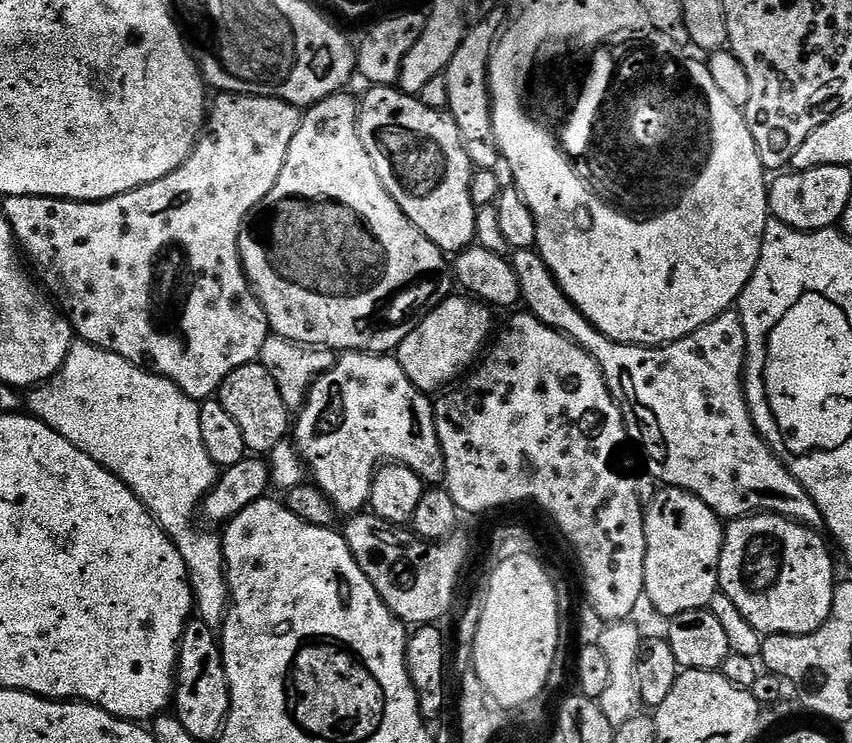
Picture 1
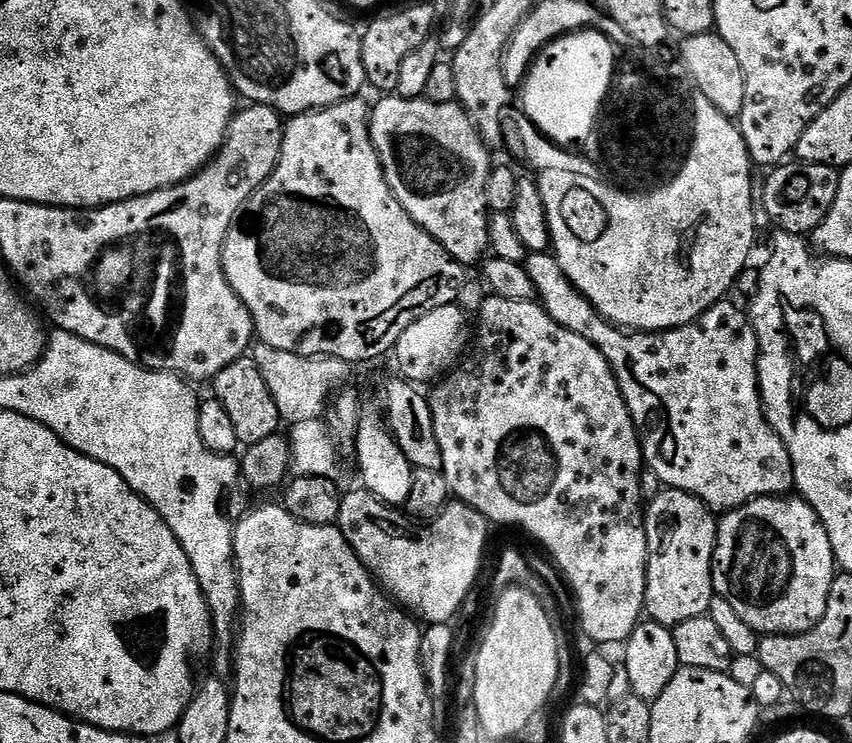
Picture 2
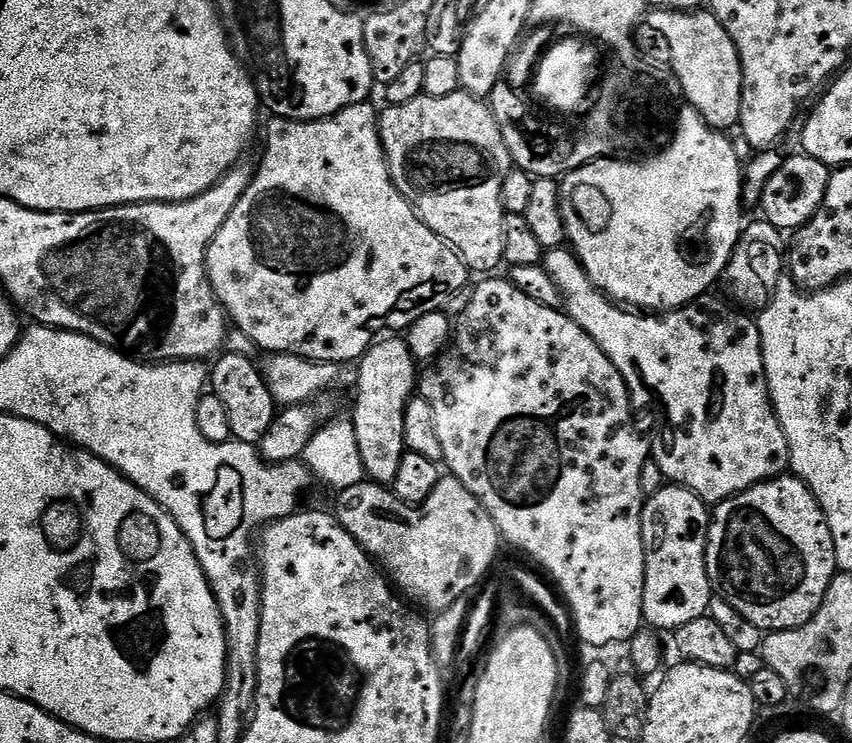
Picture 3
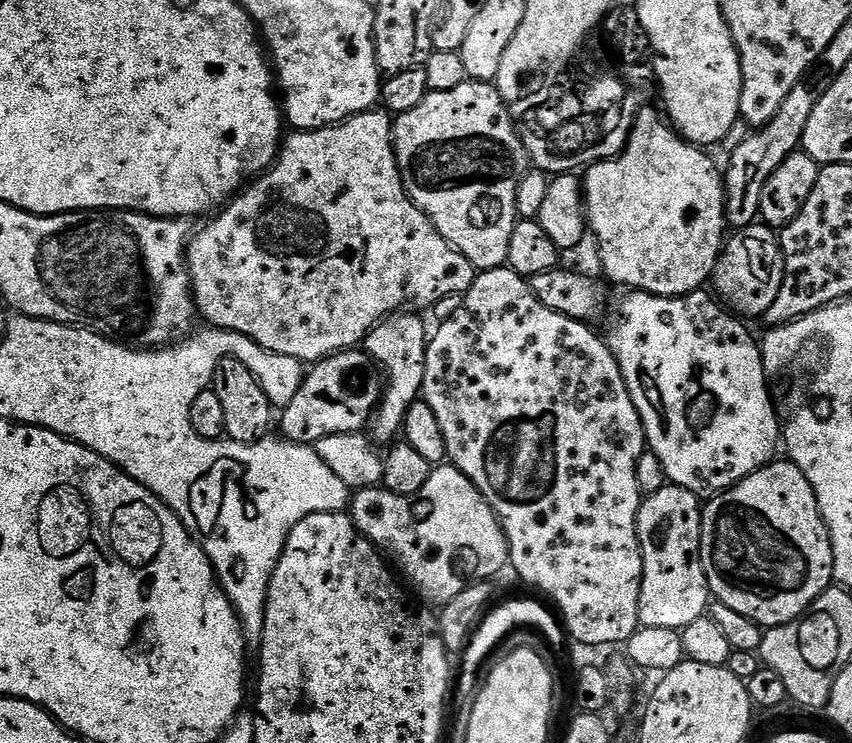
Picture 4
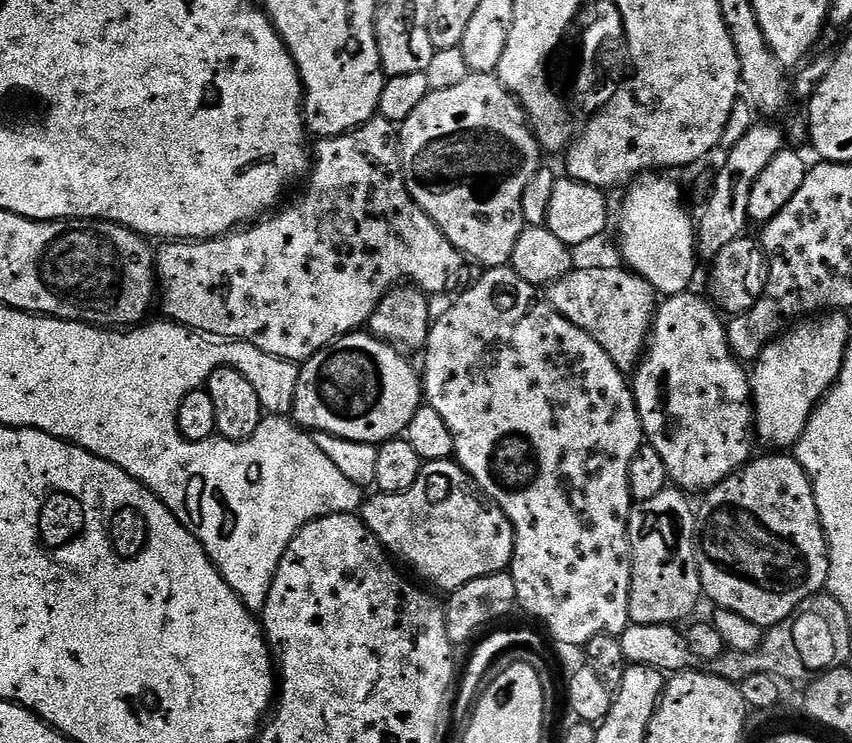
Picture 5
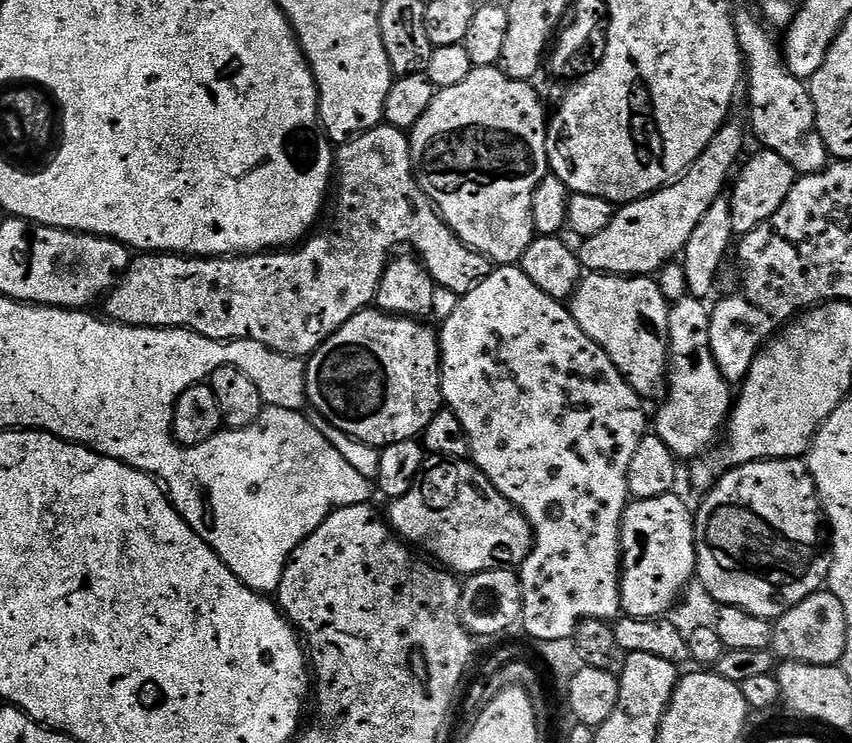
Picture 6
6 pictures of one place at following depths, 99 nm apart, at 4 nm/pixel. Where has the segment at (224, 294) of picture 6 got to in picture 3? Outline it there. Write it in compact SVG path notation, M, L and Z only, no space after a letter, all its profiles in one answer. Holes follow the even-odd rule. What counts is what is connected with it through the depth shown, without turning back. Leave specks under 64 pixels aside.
M371 103L355 104L324 120L286 120L283 118L269 119L268 137L264 140L264 157L260 160L260 168L255 169L250 186L242 198L238 198L238 206L222 222L222 230L210 242L208 247L208 277L210 286L218 298L231 323L246 338L250 338L253 345L261 348L265 354L296 355L303 359L318 363L344 366L347 360L359 361L371 344L381 339L382 334L389 328L389 333L400 334L409 328L422 314L441 311L444 303L455 292L469 287L470 273L467 266L460 261L460 255L430 226L420 220L419 214L412 209L412 204L392 181L388 169L388 160L384 156L384 147L380 141L380 126L377 109L371 108Z

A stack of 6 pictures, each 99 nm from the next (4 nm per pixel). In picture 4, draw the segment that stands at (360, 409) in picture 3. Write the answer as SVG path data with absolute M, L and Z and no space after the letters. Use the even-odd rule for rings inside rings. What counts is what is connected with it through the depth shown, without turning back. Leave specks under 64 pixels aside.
M401 310L387 316L369 330L362 345L363 351L372 357L382 373L382 395L370 421L370 436L377 445L391 445L401 435L410 406L415 400L421 399L424 391L430 332L424 329L423 322L416 316L419 315L412 310Z

